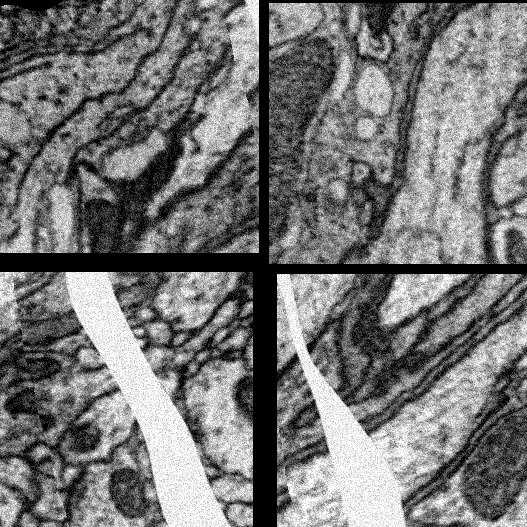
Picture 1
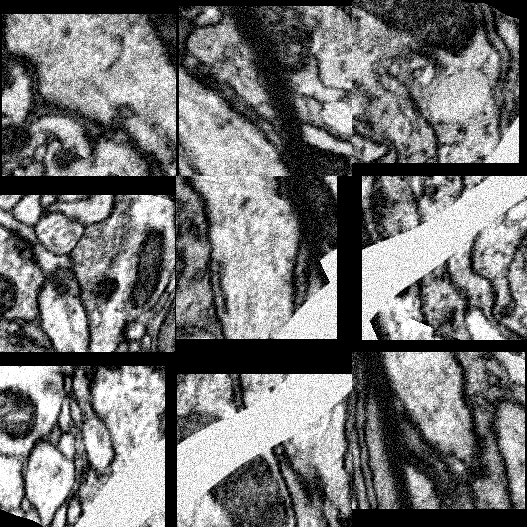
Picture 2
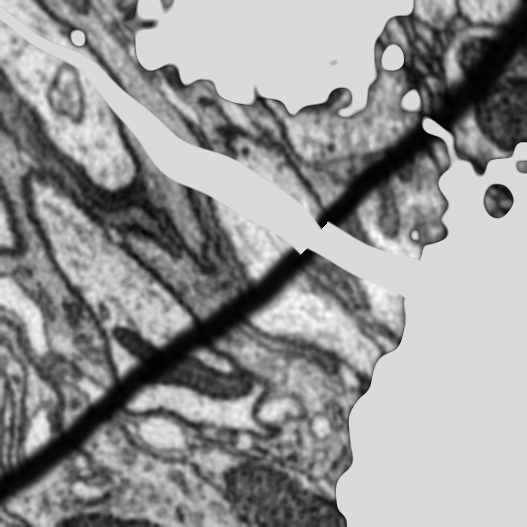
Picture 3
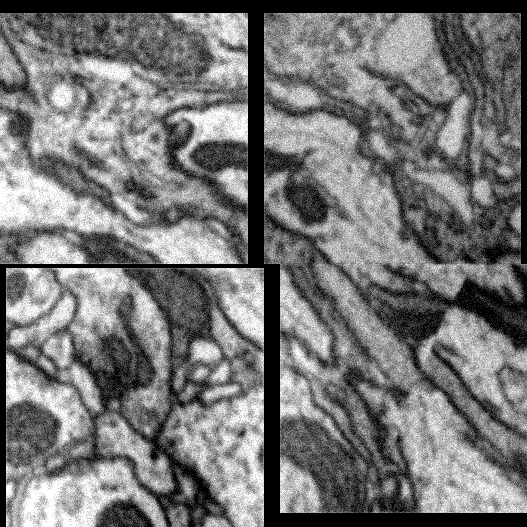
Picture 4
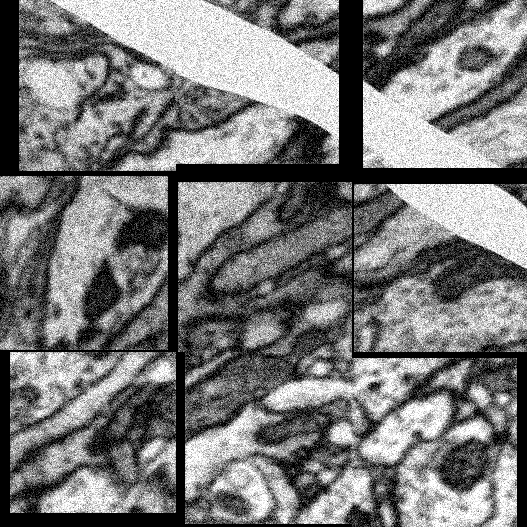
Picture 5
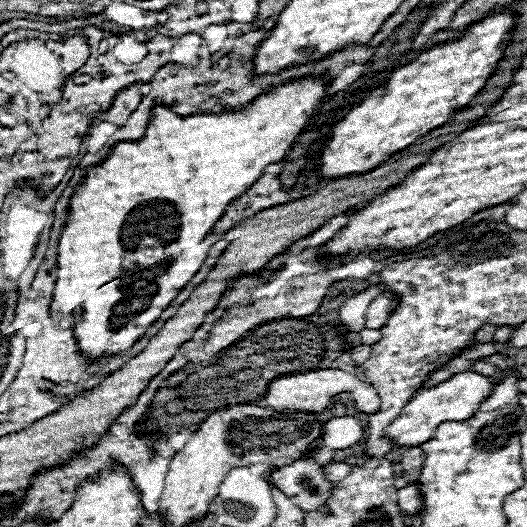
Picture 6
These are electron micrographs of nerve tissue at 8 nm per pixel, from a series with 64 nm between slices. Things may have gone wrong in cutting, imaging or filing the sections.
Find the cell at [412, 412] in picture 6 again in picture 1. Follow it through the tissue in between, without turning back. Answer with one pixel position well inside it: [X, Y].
[110, 421]

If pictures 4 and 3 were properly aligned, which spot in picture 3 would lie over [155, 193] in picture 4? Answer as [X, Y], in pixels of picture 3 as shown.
[307, 359]

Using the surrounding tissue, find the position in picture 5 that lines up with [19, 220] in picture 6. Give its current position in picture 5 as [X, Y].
[10, 221]

